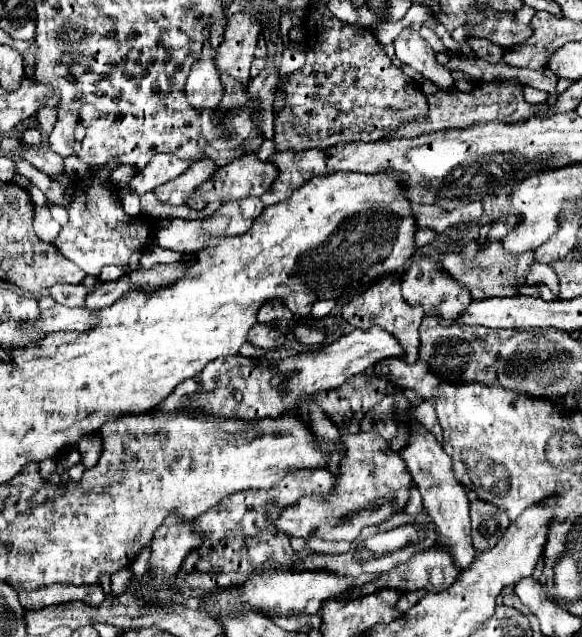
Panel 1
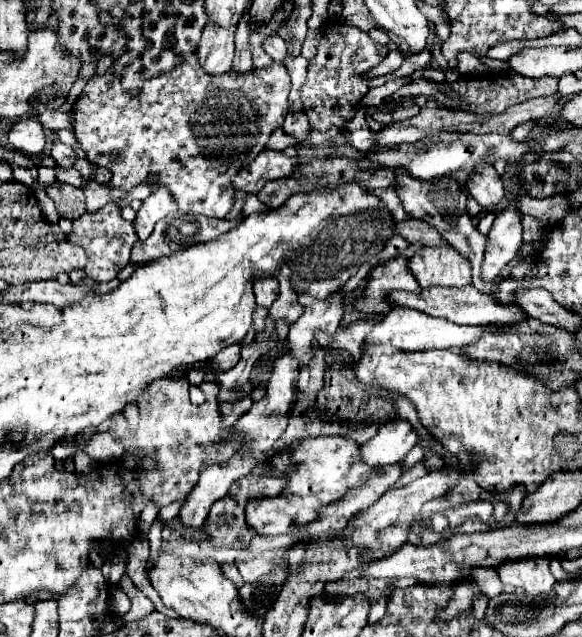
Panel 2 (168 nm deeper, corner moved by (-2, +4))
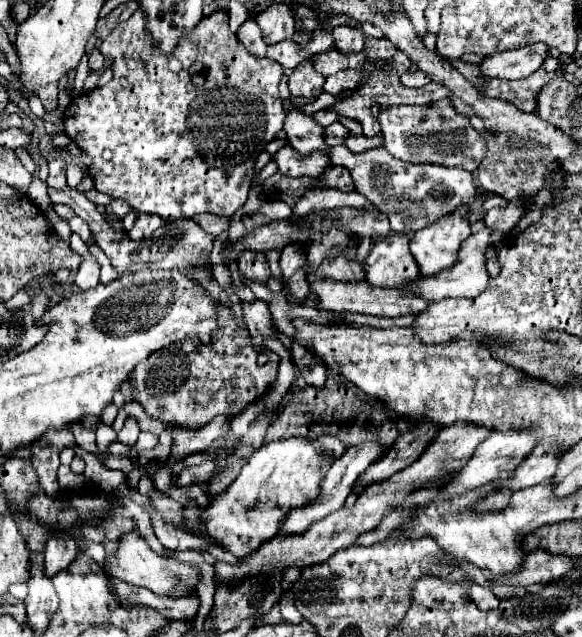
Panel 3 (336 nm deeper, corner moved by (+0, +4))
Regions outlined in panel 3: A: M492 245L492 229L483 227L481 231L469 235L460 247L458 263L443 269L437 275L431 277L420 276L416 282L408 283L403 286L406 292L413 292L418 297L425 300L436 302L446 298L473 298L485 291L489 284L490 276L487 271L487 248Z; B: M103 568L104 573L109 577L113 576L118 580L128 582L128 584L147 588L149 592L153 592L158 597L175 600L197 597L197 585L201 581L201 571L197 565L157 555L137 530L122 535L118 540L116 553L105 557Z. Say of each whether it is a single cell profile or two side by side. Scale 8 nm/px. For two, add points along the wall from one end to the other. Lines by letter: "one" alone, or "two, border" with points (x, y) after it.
A: one
B: one

